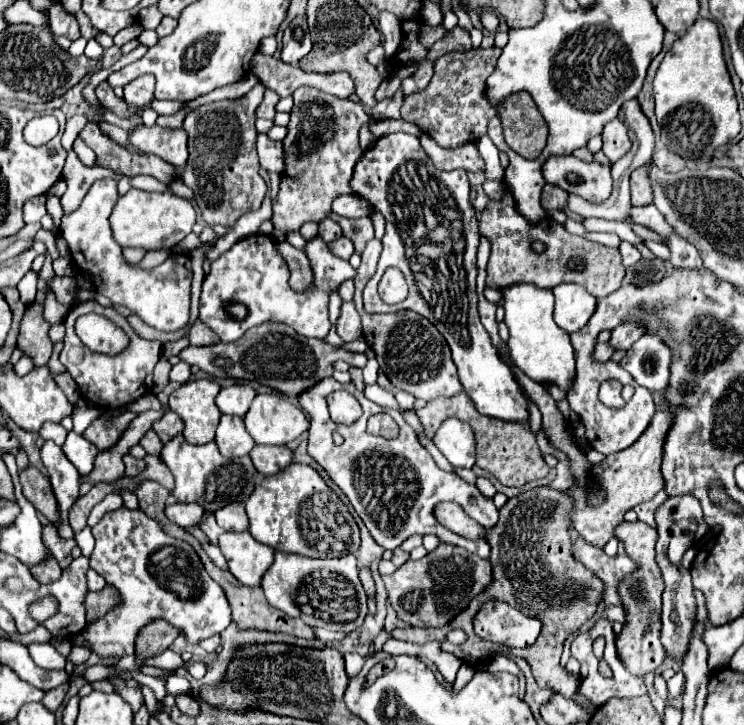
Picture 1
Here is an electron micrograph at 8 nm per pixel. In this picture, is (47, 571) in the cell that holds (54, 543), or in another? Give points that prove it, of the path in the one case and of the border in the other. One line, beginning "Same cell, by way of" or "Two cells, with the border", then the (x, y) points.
Two cells, with the border (51, 557), (54, 557), (57, 560), (60, 572)

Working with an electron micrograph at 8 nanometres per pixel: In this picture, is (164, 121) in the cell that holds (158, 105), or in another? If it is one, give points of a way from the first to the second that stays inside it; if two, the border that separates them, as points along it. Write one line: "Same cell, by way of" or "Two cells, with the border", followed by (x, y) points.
Two cells, with the border (159, 115), (171, 116), (172, 114), (177, 114), (182, 110), (186, 110)

